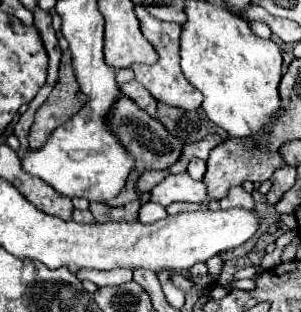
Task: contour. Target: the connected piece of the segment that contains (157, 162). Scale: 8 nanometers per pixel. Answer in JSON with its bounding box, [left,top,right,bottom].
[107,97,183,207]

